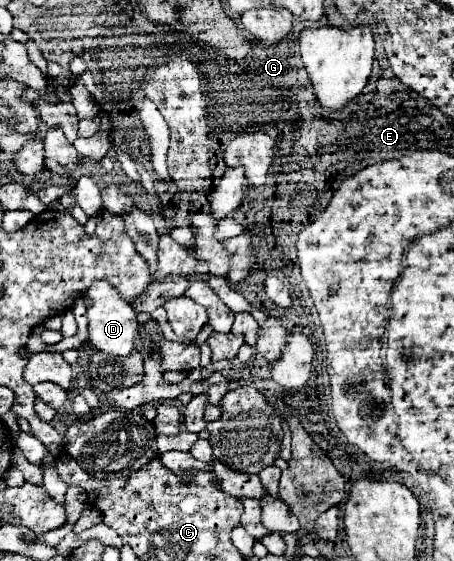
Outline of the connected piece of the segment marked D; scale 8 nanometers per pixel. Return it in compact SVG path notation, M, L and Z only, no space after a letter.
M95 281L91 289L85 293L87 307L95 305L95 315L89 315L89 341L95 349L113 353L113 355L129 355L135 349L135 333L139 329L135 309L129 301L125 301L117 287L107 281Z

